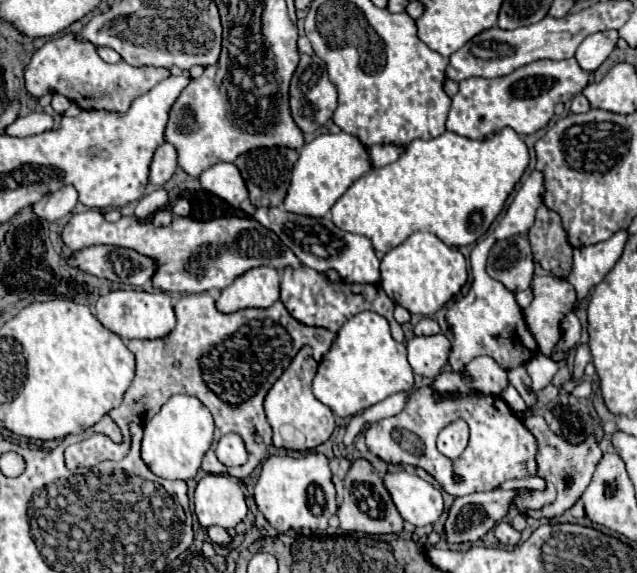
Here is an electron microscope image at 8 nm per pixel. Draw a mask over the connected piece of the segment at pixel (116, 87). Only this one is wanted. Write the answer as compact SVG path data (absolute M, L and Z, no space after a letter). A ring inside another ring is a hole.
M66 33L34 53L26 69L26 87L34 97L42 97L46 91L66 95L82 109L128 109L132 99L168 75L168 69L136 69L126 61L110 65L100 59L96 45L80 41L78 33Z

